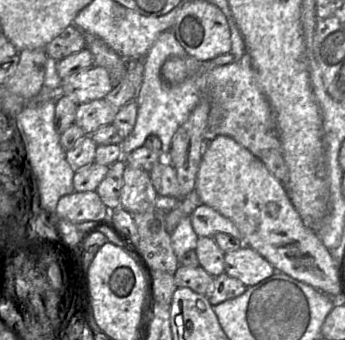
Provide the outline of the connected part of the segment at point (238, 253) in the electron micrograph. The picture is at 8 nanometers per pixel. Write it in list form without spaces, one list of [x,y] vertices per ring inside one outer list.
[[[247,245],[224,254],[224,273],[243,283],[246,287],[254,286],[275,273],[274,267],[257,251]]]

